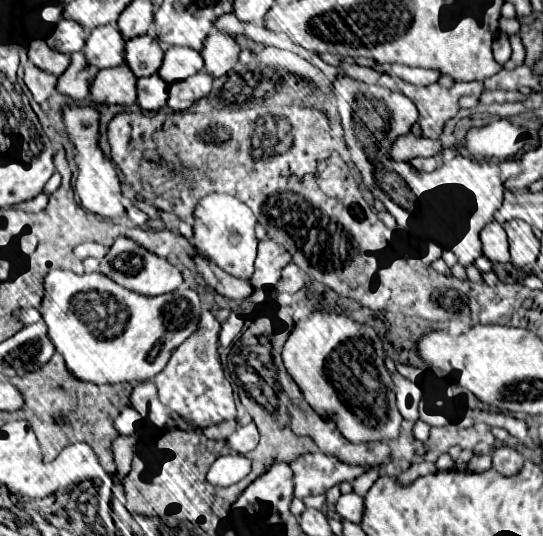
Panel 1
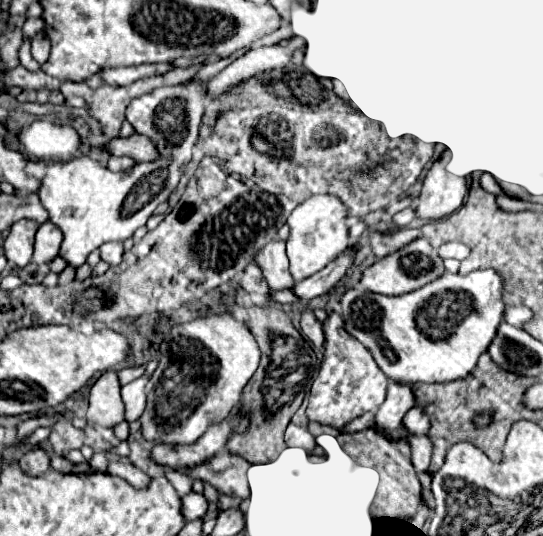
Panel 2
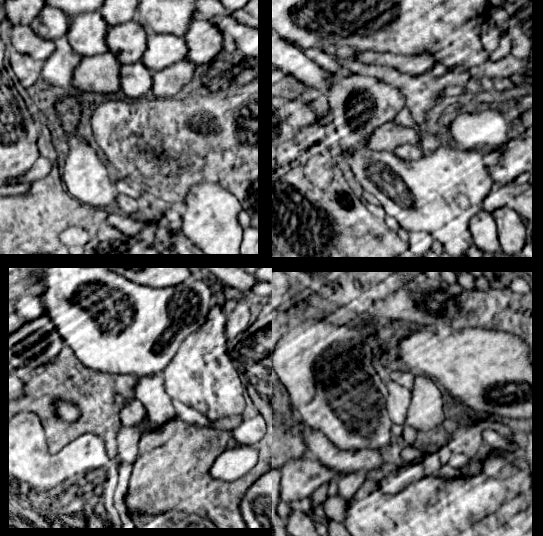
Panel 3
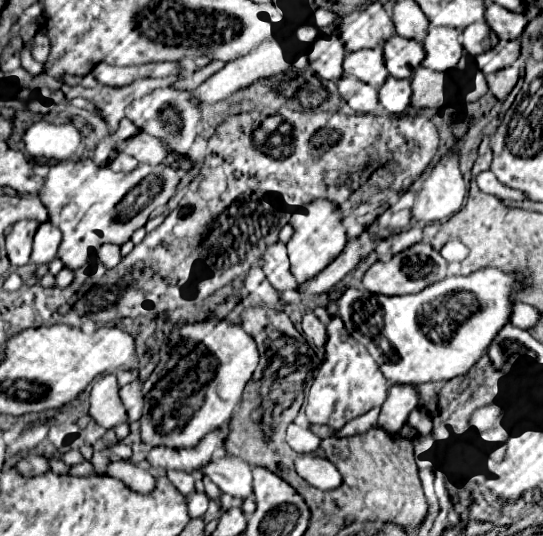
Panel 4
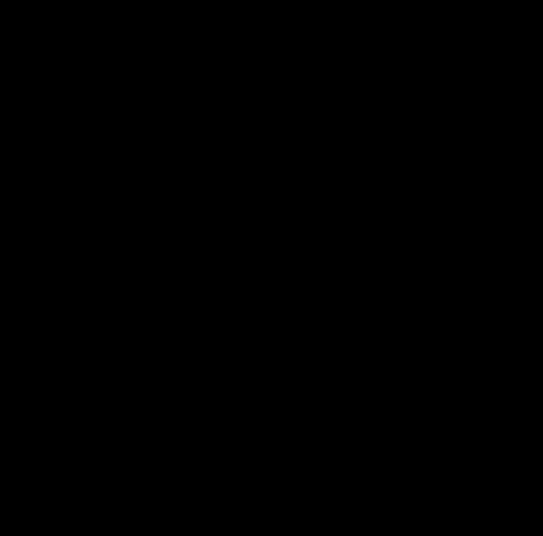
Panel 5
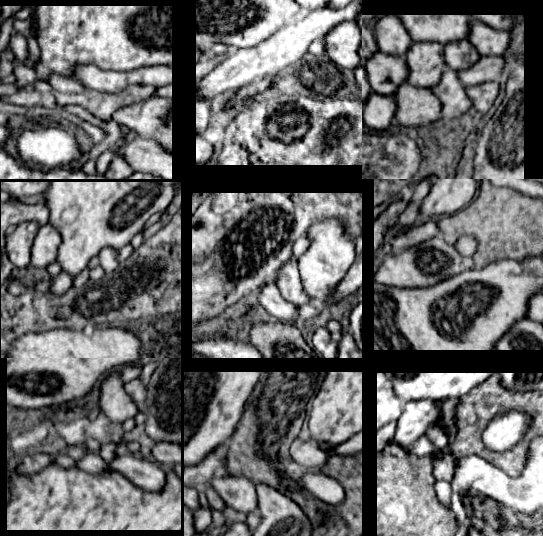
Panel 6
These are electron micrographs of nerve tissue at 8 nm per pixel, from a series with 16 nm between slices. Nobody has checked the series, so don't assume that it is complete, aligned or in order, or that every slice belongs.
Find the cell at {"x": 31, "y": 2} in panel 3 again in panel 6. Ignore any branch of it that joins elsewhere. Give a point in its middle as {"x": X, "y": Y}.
{"x": 490, "y": 42}

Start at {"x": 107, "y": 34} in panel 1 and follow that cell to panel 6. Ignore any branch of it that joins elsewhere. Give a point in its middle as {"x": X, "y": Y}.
{"x": 427, "y": 66}

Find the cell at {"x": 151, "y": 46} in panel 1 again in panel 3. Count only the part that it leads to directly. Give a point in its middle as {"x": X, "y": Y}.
{"x": 127, "y": 42}

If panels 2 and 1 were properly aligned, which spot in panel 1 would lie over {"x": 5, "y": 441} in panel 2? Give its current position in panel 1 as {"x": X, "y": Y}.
{"x": 537, "y": 441}

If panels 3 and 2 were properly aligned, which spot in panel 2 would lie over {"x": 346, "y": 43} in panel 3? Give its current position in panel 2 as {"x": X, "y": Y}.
{"x": 184, "y": 54}

